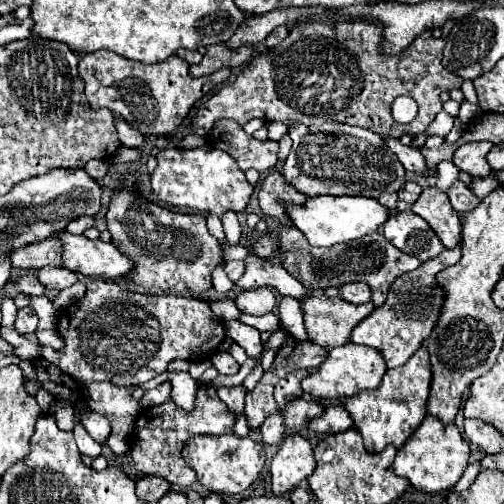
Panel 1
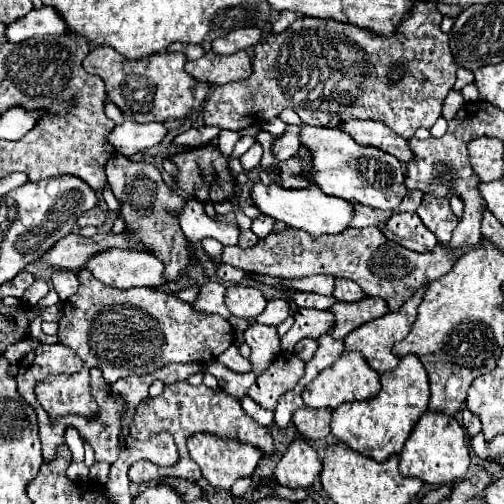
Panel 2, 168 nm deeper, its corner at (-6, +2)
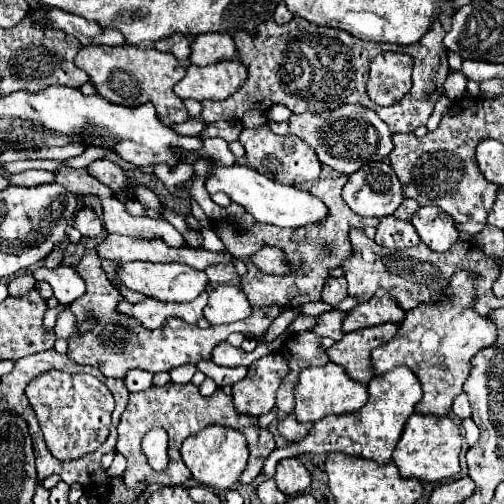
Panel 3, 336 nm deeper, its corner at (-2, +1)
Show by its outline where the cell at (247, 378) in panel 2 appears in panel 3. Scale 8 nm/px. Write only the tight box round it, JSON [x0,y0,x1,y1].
[195,360,247,388]

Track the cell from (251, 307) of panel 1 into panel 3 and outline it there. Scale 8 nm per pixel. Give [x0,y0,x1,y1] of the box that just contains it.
[203,284,251,324]

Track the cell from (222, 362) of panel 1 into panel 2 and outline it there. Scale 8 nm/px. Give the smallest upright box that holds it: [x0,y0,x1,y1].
[219,345,251,373]

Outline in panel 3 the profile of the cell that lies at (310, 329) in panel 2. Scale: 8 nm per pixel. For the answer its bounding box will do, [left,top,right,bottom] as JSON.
[313,310,347,340]

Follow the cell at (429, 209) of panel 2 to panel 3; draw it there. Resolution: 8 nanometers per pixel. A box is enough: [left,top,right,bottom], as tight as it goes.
[411,206,457,252]

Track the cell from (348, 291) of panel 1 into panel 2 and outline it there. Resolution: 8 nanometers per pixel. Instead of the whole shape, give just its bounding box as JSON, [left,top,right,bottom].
[333,279,365,301]

